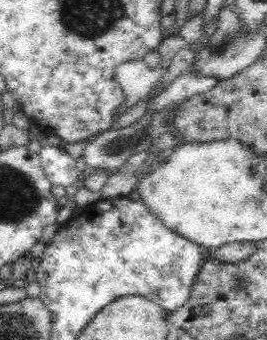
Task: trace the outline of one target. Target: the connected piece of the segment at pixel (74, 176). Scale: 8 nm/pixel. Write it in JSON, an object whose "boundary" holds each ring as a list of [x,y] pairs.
{"boundary":[[[43,145],[38,155],[52,186],[67,189],[74,184],[81,183],[85,176],[78,170],[77,161],[63,149]]]}

